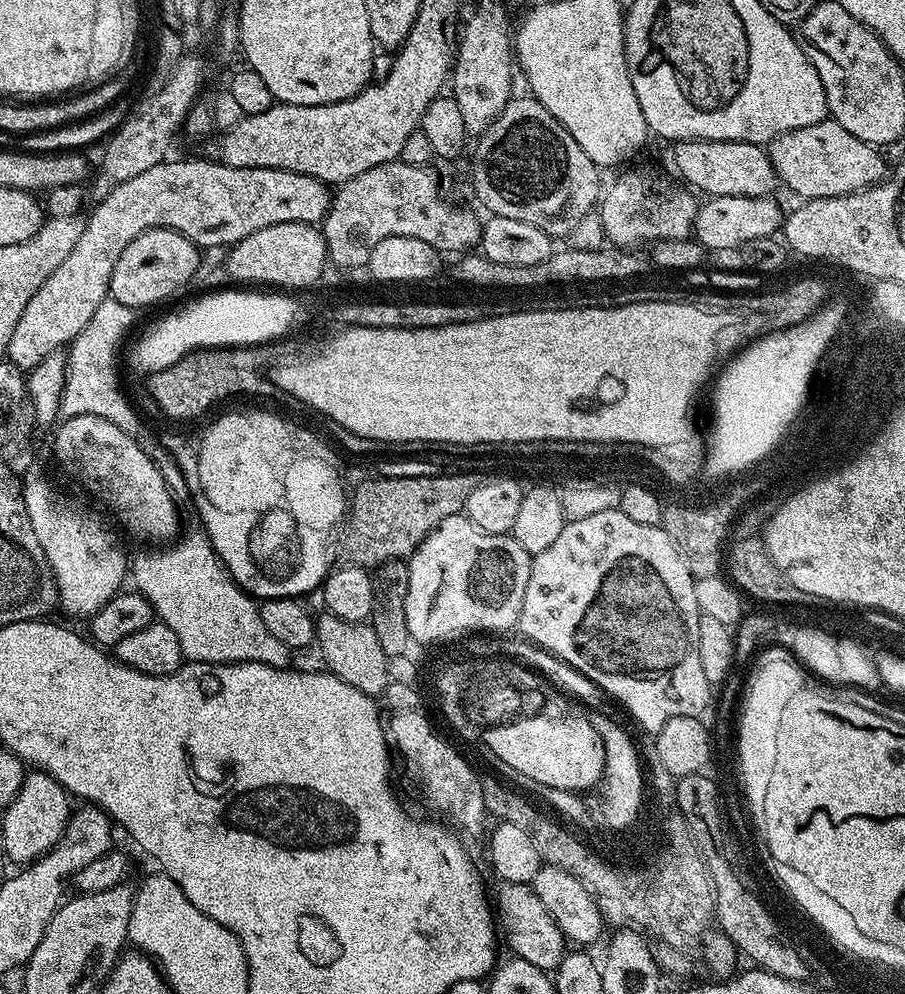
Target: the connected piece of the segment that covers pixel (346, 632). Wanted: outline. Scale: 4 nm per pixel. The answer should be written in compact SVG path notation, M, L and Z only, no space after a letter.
M331 614L317 615L315 647L320 647L320 656L324 659L323 667L334 673L342 682L354 686L369 694L384 692L390 688L388 663L389 656L382 650L378 642L378 634L374 634L371 623L359 620L350 622Z

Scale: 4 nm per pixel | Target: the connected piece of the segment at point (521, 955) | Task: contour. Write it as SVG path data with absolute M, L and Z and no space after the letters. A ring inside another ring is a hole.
M501 883L499 887L500 889L494 892L494 912L498 917L498 928L502 933L503 943L505 940L512 947L513 957L538 966L538 970L543 972L555 973L566 955L566 937L546 910L546 906L542 904L542 898L538 898L531 884Z

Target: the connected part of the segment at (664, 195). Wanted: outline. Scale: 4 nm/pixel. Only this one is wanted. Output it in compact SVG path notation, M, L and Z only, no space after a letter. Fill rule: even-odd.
M631 168L621 171L598 201L605 241L617 248L636 250L639 244L657 240L689 239L696 226L697 193L675 175L667 176L656 168Z

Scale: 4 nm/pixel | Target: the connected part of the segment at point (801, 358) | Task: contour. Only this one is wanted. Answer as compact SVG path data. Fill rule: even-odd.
M840 292L827 297L820 308L802 323L792 325L782 330L773 330L767 335L751 341L742 348L736 356L731 357L725 366L717 373L712 394L712 428L708 436L706 456L704 458L704 472L702 484L706 488L712 488L724 478L736 478L743 475L744 471L760 463L775 447L783 443L786 427L793 421L793 415L806 386L806 374L810 374L810 368L826 342L834 336L834 332L840 326L844 314L844 300L840 300Z

